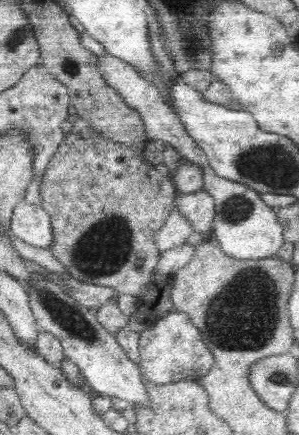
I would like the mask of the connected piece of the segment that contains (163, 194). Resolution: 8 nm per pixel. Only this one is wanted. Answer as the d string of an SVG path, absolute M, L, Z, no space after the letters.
M78 119L70 133L65 134L42 176L40 205L50 214L54 232L54 243L49 249L74 279L111 287L136 298L152 281L161 254L154 236L176 206L177 194L172 179L158 172L144 157L124 144L104 138L89 121Z

